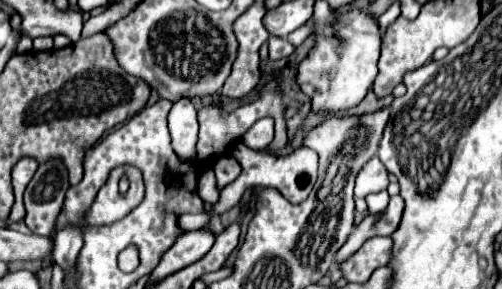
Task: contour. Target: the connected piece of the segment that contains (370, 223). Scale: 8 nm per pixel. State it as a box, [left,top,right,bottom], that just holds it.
[337,196,403,260]

